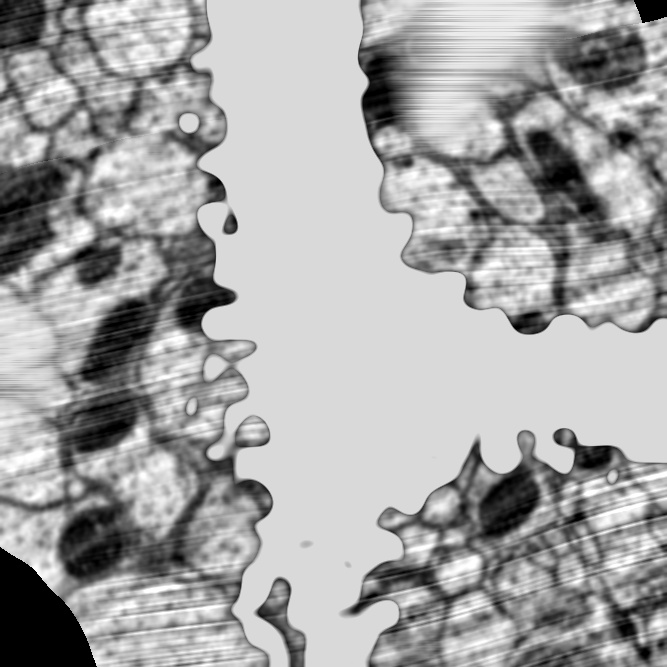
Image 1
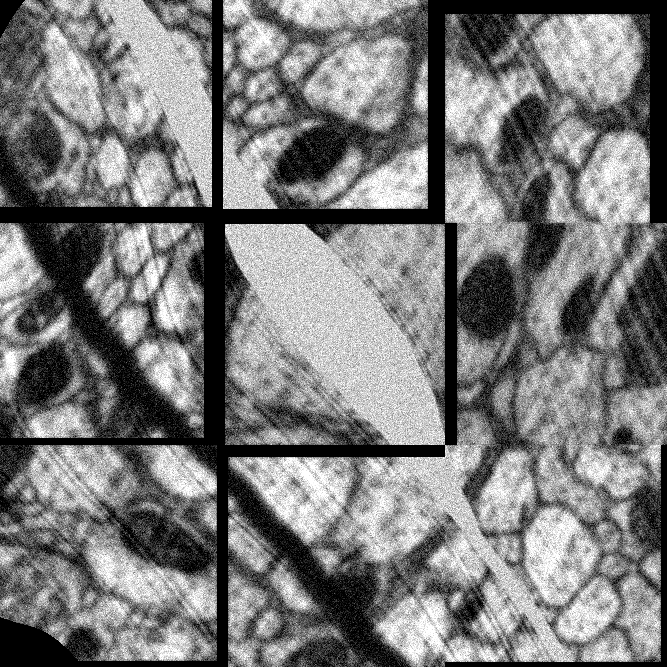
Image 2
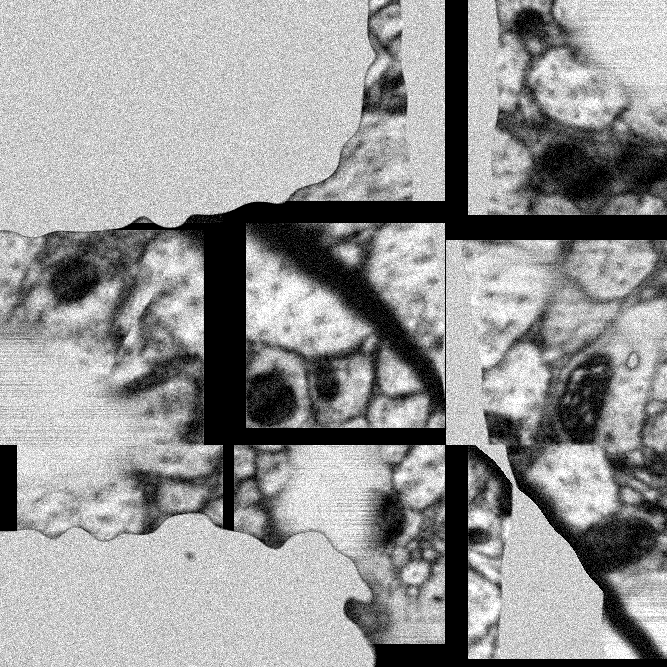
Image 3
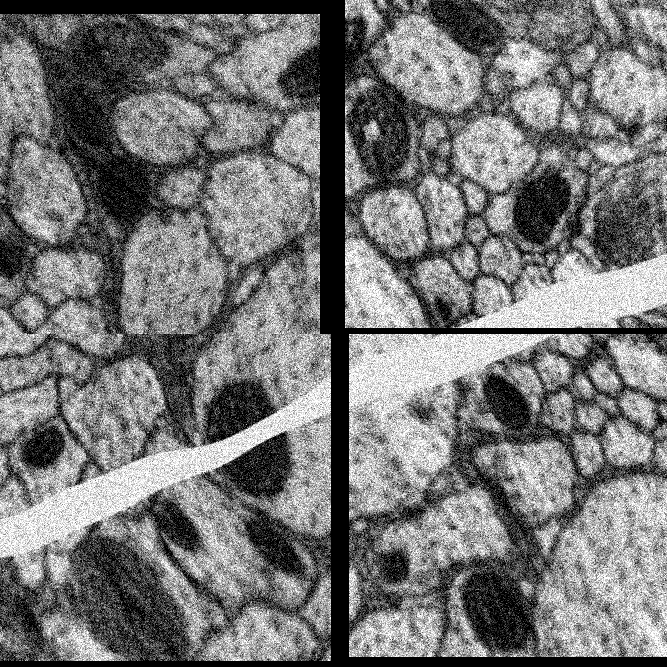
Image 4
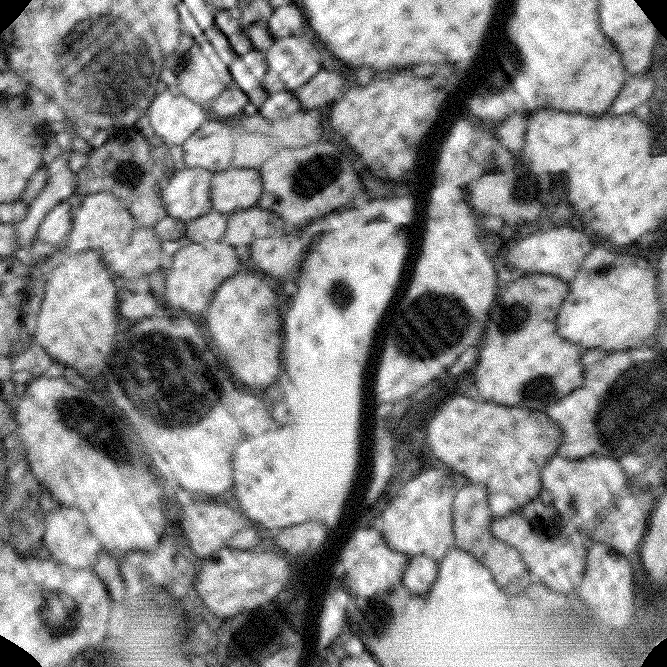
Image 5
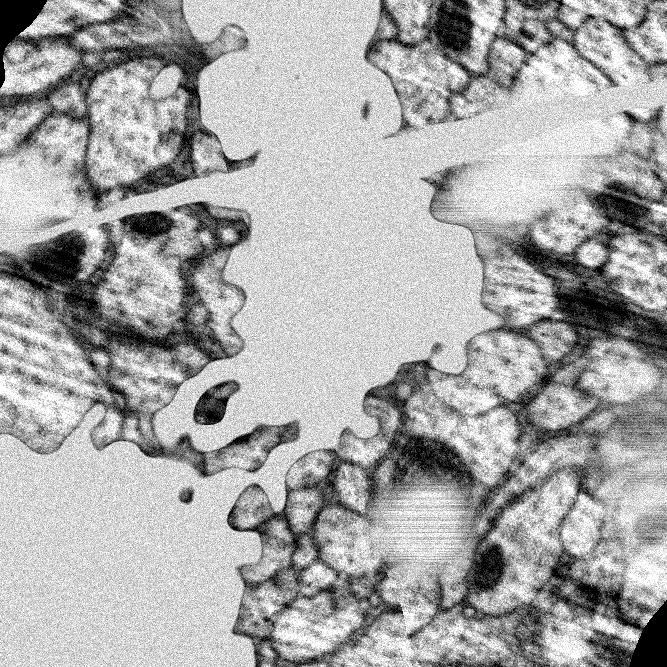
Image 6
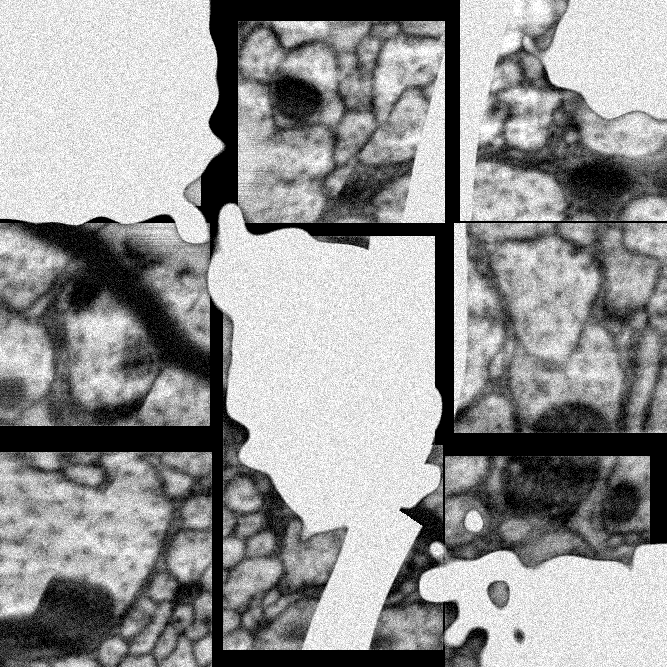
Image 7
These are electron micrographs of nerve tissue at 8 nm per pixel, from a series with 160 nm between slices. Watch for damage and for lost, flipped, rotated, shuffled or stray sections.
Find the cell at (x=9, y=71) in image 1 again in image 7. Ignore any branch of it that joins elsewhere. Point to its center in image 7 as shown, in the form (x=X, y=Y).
(x=305, y=87)

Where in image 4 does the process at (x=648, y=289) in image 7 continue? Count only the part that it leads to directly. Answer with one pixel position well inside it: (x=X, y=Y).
(x=243, y=125)

